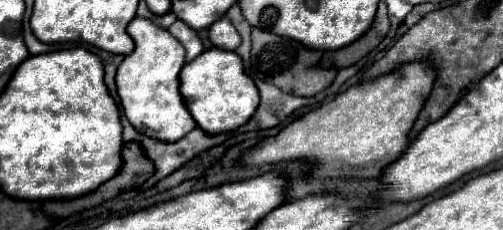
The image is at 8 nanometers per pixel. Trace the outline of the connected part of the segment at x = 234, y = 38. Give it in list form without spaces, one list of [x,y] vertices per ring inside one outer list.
[[[221,17],[219,21],[215,21],[215,25],[209,27],[209,39],[215,47],[227,51],[235,51],[241,45],[241,37],[227,17]]]

